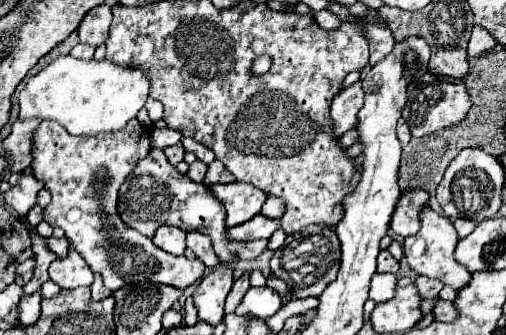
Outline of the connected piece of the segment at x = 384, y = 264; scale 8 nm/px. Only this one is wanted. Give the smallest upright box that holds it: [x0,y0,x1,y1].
[376,250,399,274]

